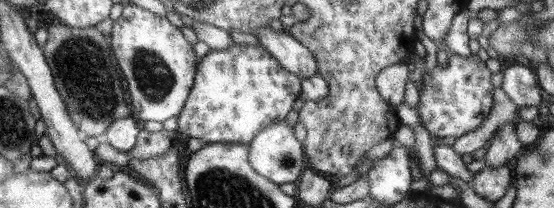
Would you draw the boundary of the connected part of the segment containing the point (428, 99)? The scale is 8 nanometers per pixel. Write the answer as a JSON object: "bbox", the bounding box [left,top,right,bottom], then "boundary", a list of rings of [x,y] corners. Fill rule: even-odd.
{"bbox":[416,54,495,139],"boundary":[[[451,54],[447,68],[437,66],[432,71],[425,72],[422,78],[425,89],[420,92],[420,101],[416,108],[432,139],[451,136],[459,138],[485,124],[495,99],[492,95],[494,90],[491,86],[491,72],[485,64],[477,55],[463,57]]]}

